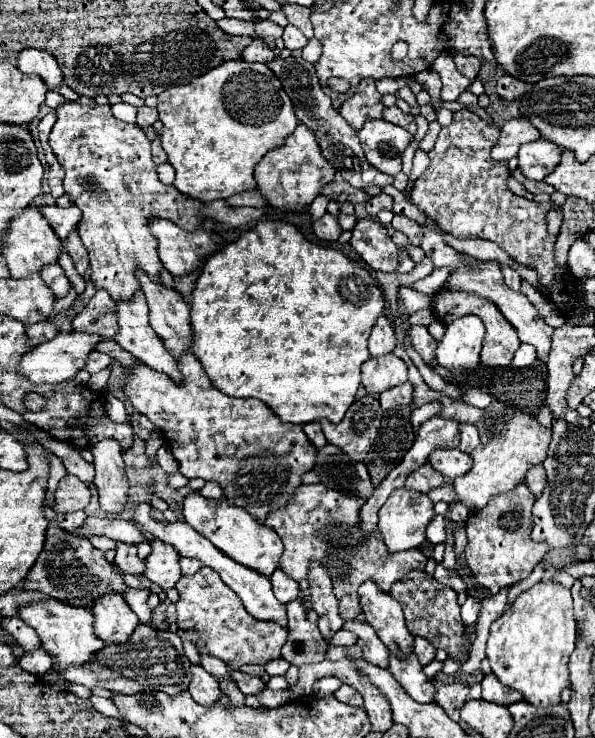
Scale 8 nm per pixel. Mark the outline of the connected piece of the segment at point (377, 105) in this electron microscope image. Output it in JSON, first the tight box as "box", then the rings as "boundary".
{"box":[338,78,384,130],"boundary":[[[366,78],[362,80],[362,84],[358,84],[358,90],[354,92],[354,96],[350,96],[340,106],[338,112],[354,130],[360,130],[366,120],[382,118],[382,110],[384,106],[380,102],[380,94],[374,86],[374,80]]]}

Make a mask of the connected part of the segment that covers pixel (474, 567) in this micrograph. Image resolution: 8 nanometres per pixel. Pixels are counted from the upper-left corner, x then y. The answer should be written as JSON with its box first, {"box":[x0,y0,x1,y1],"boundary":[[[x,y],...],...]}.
{"box":[464,484,550,594],"boundary":[[[518,484],[510,492],[494,496],[482,510],[472,512],[466,520],[466,534],[470,540],[464,550],[466,564],[478,584],[488,588],[492,594],[524,580],[550,550],[548,544],[534,542],[530,536],[534,502],[536,496],[526,488],[526,484]]]}

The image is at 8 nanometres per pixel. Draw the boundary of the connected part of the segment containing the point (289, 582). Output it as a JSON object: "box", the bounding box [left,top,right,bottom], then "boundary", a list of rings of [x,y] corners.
{"box":[270,568,300,604],"boundary":[[[280,568],[274,570],[274,574],[270,576],[270,582],[272,582],[272,590],[274,590],[274,596],[286,604],[290,600],[296,600],[300,596],[300,586],[298,582],[294,582],[290,576],[286,576]]]}

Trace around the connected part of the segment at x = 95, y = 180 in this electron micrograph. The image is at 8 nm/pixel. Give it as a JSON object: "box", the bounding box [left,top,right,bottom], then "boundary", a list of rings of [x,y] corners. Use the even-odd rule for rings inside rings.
{"box":[50,98,266,300],"boundary":[[[80,98],[78,102],[66,102],[56,108],[58,120],[50,132],[50,146],[66,170],[64,190],[74,200],[74,204],[82,210],[82,220],[78,224],[78,234],[88,248],[90,256],[90,270],[92,270],[92,284],[96,290],[106,290],[114,300],[128,300],[138,288],[138,280],[134,276],[136,268],[142,268],[150,278],[158,280],[160,264],[156,252],[156,238],[148,230],[150,218],[168,218],[176,222],[184,230],[194,230],[198,226],[198,216],[212,216],[218,222],[226,222],[230,226],[244,226],[252,220],[260,220],[266,216],[266,210],[256,208],[230,208],[226,200],[214,200],[210,204],[202,204],[198,200],[182,196],[174,186],[164,186],[158,180],[156,164],[150,158],[150,140],[146,138],[144,130],[138,124],[128,124],[116,120],[112,116],[110,104],[98,106],[94,98]]]}

